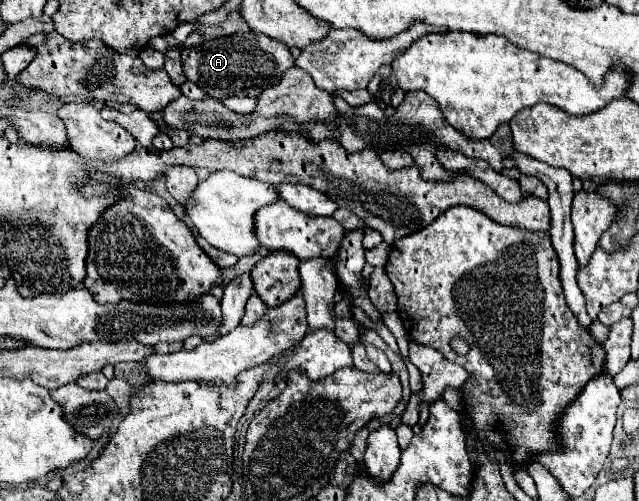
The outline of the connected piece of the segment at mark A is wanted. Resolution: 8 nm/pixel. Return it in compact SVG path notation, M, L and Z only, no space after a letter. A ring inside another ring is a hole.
M243 32L211 40L195 48L181 48L181 64L185 76L197 84L203 92L213 98L231 98L231 96L259 96L267 84L277 84L285 70L295 64L289 48L269 36Z

